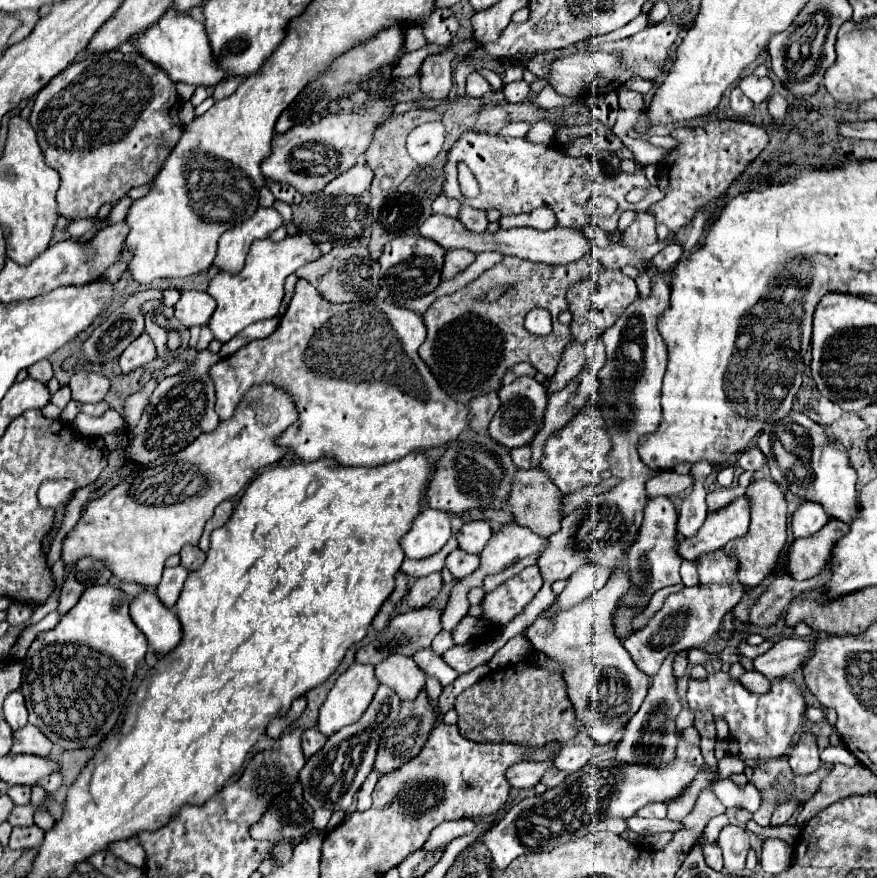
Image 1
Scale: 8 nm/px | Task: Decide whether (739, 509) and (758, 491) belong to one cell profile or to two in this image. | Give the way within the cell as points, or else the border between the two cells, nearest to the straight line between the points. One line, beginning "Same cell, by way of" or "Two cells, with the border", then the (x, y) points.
Two cells, with the border (723, 550), (729, 543), (732, 543), (734, 540), (743, 538), (748, 533), (750, 527), (751, 514), (749, 496), (745, 493)

